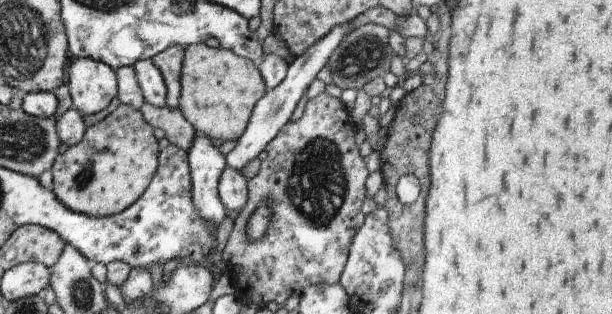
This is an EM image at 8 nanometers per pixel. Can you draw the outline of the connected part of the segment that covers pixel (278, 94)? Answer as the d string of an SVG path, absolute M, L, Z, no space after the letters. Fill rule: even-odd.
M353 16L351 20L347 20L347 22L339 24L339 26L333 26L333 28L331 28L323 38L319 38L317 42L313 42L311 46L307 47L305 52L294 57L292 63L287 67L286 75L283 80L281 80L275 88L266 89L265 94L263 94L263 96L261 96L261 98L259 98L255 103L245 130L237 139L237 146L233 146L233 150L230 150L225 155L226 166L229 166L231 170L240 171L245 164L249 164L253 158L256 158L261 150L264 150L266 144L289 120L289 116L291 116L291 112L295 109L295 106L303 95L303 92L306 91L310 82L315 78L315 74L325 66L329 56L331 56L331 52L337 48L339 42L341 42L345 34L347 34L348 25L356 17L357 16Z

